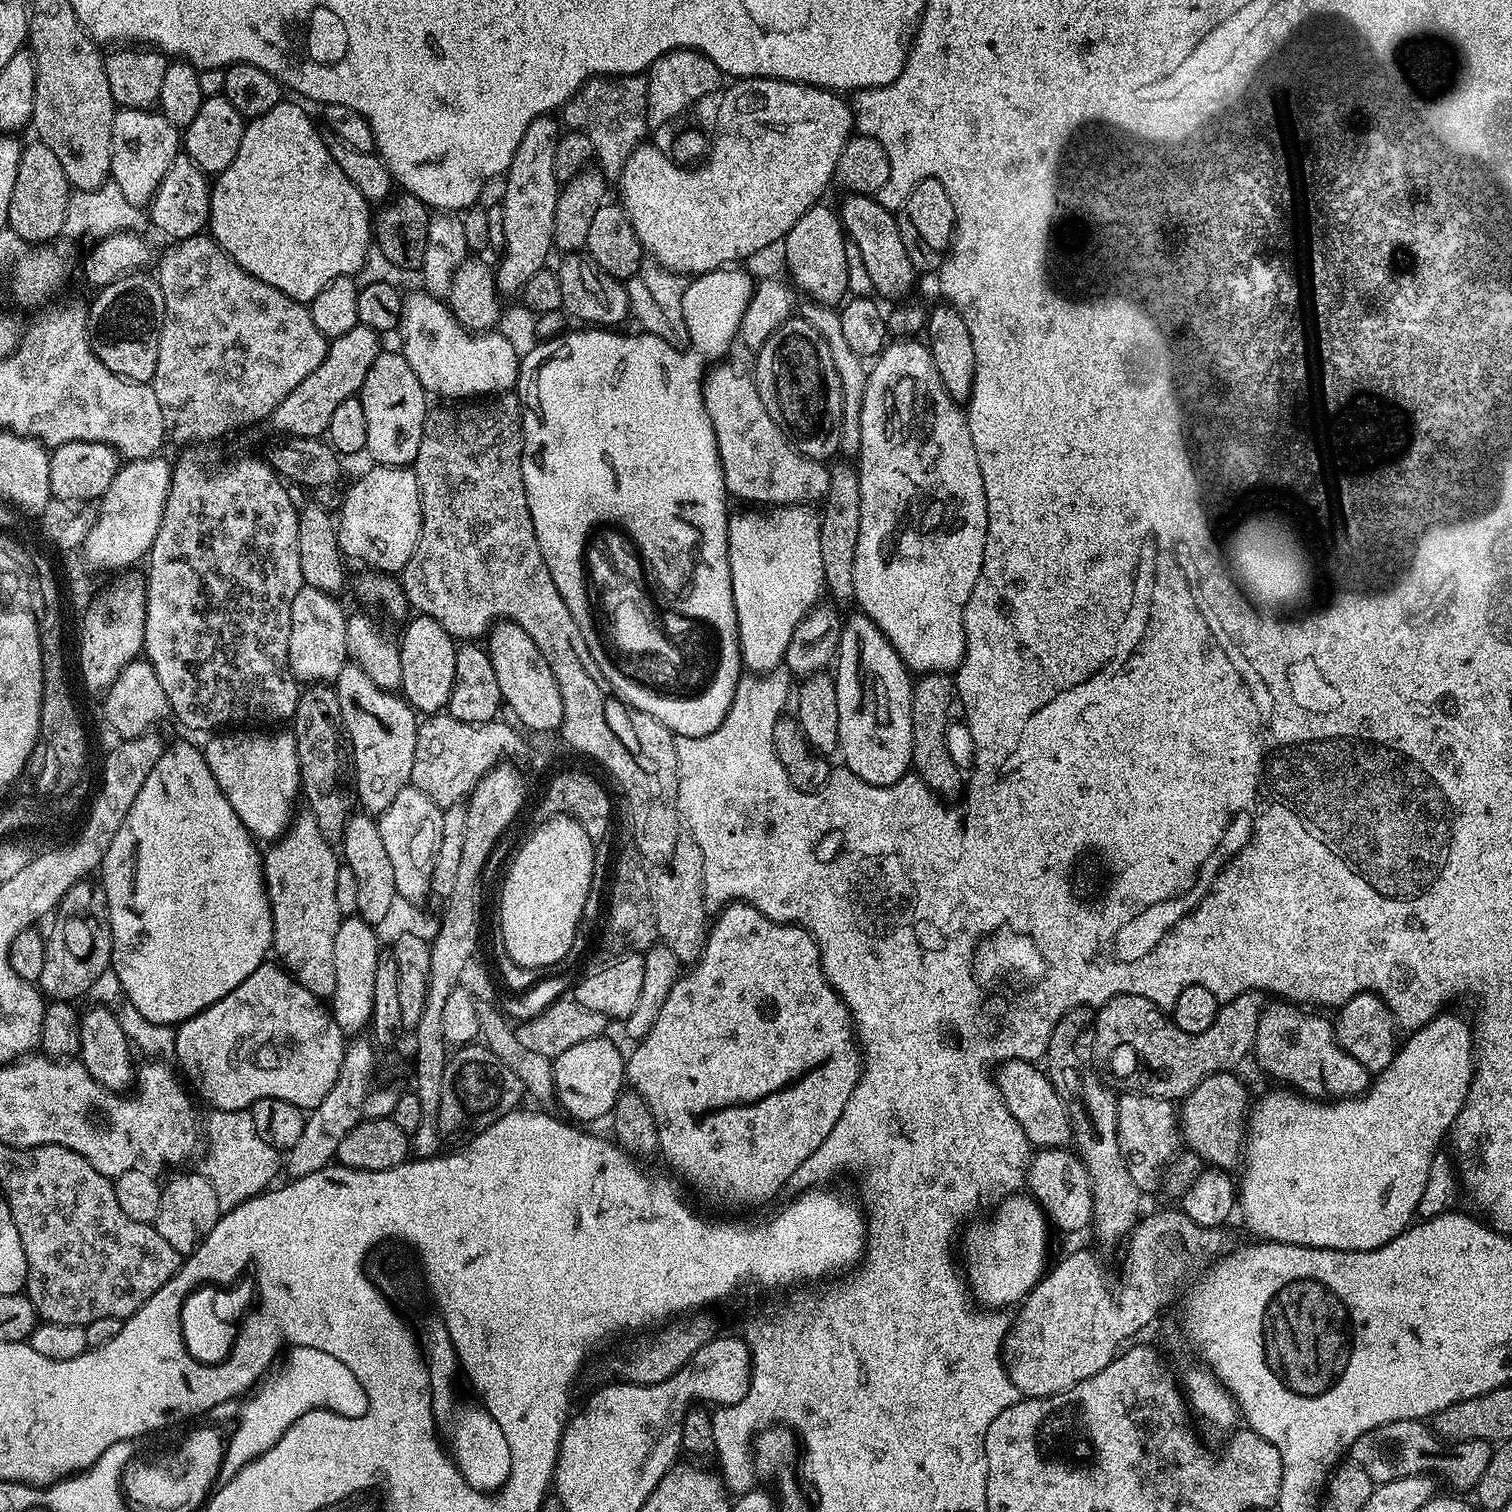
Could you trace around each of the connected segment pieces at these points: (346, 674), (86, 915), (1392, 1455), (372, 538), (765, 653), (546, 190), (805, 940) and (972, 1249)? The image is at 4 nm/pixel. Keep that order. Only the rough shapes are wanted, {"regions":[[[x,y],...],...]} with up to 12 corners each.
{"regions":[[[357,664],[334,681],[354,796],[384,812],[409,787],[418,716]],[[85,878],[46,932],[38,987],[75,1001],[112,963],[103,883]],[[1427,1423],[1362,1434],[1350,1456],[1373,1485],[1445,1476],[1472,1490],[1493,1451],[1453,1444]],[[376,464],[343,493],[345,561],[400,574],[422,534],[411,467]],[[820,512],[728,518],[740,659],[781,667],[825,595]],[[559,119],[526,126],[504,183],[496,290],[524,288],[553,255]],[[719,909],[626,1080],[698,1195],[752,1208],[862,1053],[805,928]],[[1031,1195],[965,1235],[968,1287],[988,1310],[1045,1275],[1050,1224]]]}

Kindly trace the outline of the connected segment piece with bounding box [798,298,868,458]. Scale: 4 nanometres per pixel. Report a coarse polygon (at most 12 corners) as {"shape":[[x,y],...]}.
{"shape":[[798,304],[830,346],[842,386],[840,452],[860,455],[865,357],[854,354],[831,304]]}

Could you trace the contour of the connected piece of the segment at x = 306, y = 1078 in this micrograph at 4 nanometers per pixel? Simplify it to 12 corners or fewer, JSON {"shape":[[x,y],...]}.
{"shape":[[265,962],[176,1028],[208,1106],[319,1106],[342,1069],[325,1001]]}

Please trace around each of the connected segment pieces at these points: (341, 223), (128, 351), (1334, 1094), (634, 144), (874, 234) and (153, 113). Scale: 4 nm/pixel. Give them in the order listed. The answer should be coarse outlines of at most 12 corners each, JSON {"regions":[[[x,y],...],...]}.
{"regions":[[[281,102],[245,123],[208,228],[308,304],[363,266],[373,221]],[[128,272],[95,293],[88,341],[114,374],[149,383],[164,295]],[[1269,1003],[1262,1071],[1313,1100],[1347,1100],[1370,1073],[1331,1019]],[[647,75],[593,78],[562,120],[619,177],[650,128]],[[872,196],[843,197],[838,215],[877,293],[900,302],[918,269],[897,217]],[[158,110],[112,113],[110,180],[151,205],[182,132]]]}

